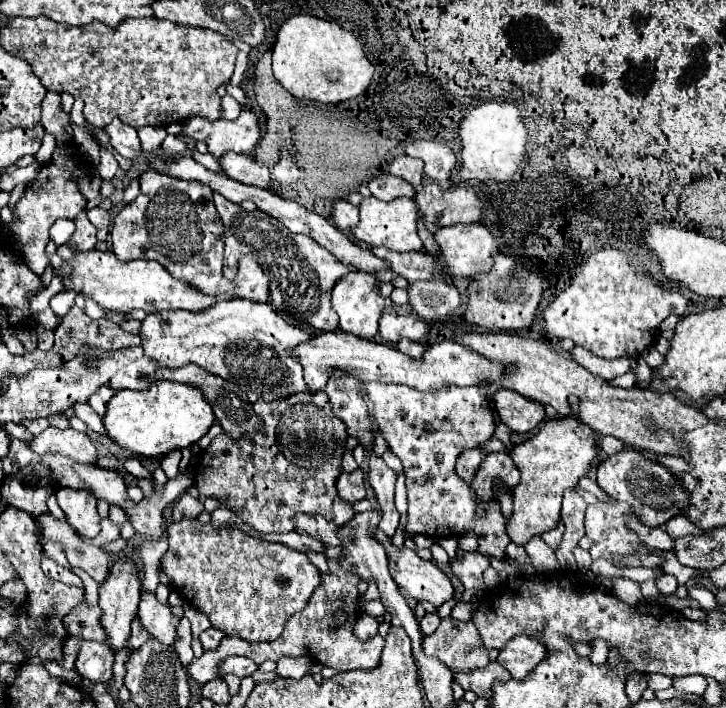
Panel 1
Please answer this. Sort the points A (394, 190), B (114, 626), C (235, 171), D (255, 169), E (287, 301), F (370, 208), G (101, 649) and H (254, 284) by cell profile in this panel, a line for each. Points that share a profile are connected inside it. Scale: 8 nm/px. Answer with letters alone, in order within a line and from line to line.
A
B
C D
E
F
G
H

